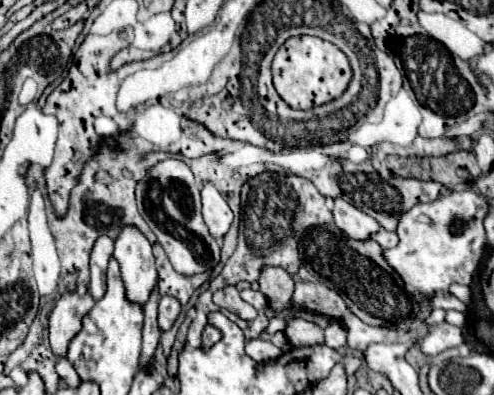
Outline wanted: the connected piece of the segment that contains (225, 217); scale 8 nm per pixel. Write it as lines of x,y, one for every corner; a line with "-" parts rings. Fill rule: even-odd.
213,183
203,185
201,197
203,197
203,219
205,219
207,227
209,227
209,233
215,239
225,237
225,233
229,231
231,221
233,221
233,213
229,209
227,201
213,187

